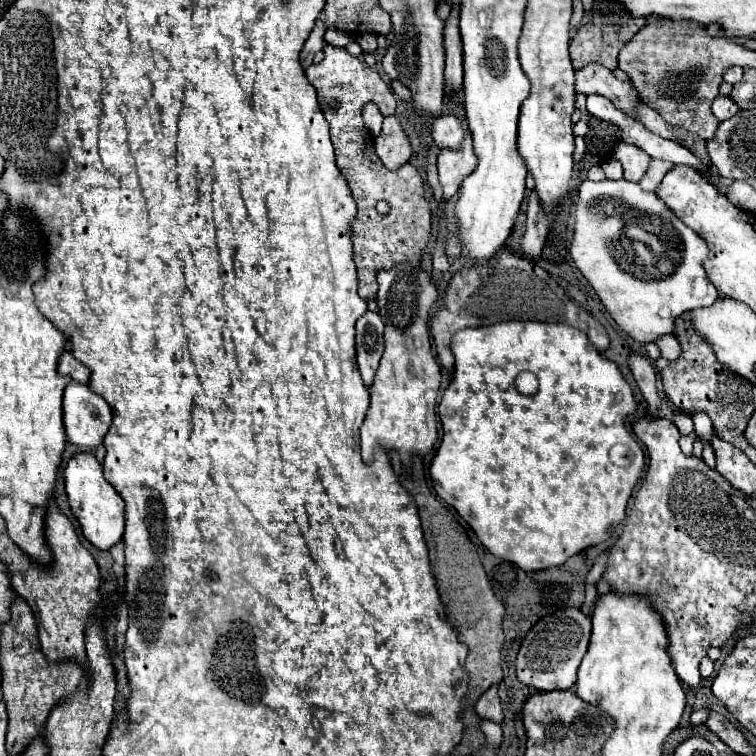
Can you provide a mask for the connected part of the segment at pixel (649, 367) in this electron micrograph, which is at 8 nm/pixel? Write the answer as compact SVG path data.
M630 354L628 366L632 370L632 376L634 376L642 396L646 398L646 402L650 406L650 416L658 416L660 396L658 396L658 390L656 390L656 370L654 370L654 364L646 356Z

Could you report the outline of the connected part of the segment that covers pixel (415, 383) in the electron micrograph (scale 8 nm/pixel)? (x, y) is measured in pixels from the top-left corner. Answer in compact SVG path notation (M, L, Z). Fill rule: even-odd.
M398 264L392 266L390 270L380 270L378 272L378 310L380 316L386 324L384 340L386 348L378 366L378 372L374 376L374 382L370 386L370 408L366 412L364 424L360 428L360 438L362 438L362 458L366 462L372 460L374 446L380 444L384 450L398 450L400 458L410 464L410 456L426 456L432 446L436 444L438 438L438 422L436 422L436 394L442 382L440 376L440 366L432 354L430 348L430 334L428 334L428 318L432 306L438 302L440 292L438 286L432 282L430 272L424 266L410 266L410 264Z

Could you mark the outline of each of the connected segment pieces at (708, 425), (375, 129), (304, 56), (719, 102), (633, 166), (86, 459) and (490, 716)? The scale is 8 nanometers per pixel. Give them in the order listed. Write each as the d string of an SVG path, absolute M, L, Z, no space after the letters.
M694 412L692 420L694 420L696 436L700 436L700 438L710 442L712 440L712 422L710 422L710 418L706 418L706 414L702 414L702 412Z
M368 102L366 106L364 106L364 124L366 124L366 128L372 132L372 136L378 136L380 134L380 130L382 130L382 114L380 114L380 110L378 110L378 106L376 104L372 104L372 102Z
M316 22L310 38L306 40L304 44L304 50L300 54L300 60L302 60L302 68L308 68L312 64L312 58L316 52L320 52L324 48L324 32L326 32L326 26L322 26L322 22Z
M720 94L720 96L712 102L712 112L714 112L714 116L716 116L720 122L732 118L738 110L740 110L740 108L736 106L736 102L734 102L730 96L722 96L722 94Z
M624 142L614 146L614 158L620 160L624 166L624 178L632 182L636 182L638 176L644 174L650 166L650 156L644 150L640 150L638 146L624 144Z
M76 454L64 468L64 482L72 514L76 516L84 538L98 550L110 550L124 534L124 500L106 482L100 462L92 454Z
M490 686L490 690L486 694L482 694L482 698L476 704L476 712L492 722L502 724L502 708L500 708L500 698L498 698L498 686Z

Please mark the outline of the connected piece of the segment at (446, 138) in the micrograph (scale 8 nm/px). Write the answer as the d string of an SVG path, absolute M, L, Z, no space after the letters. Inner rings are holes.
M454 114L432 118L432 138L440 148L458 148L464 140L464 130Z

